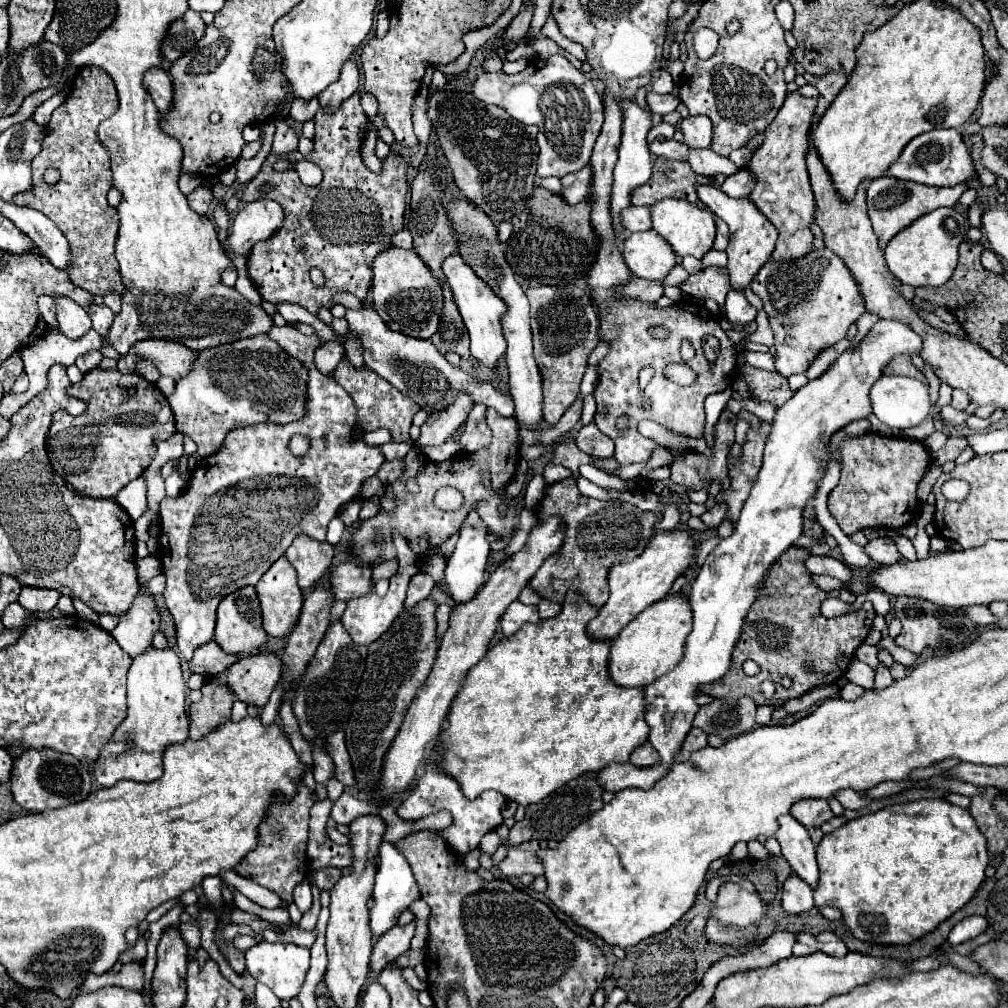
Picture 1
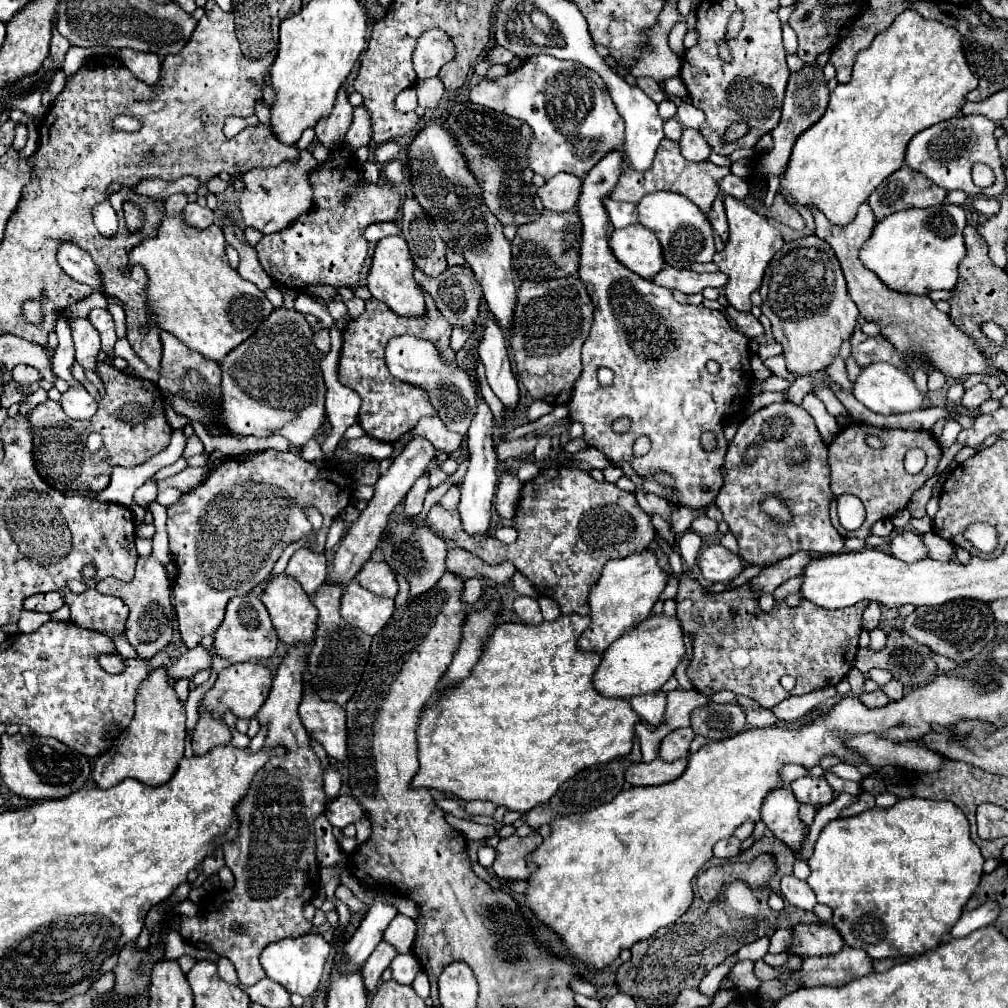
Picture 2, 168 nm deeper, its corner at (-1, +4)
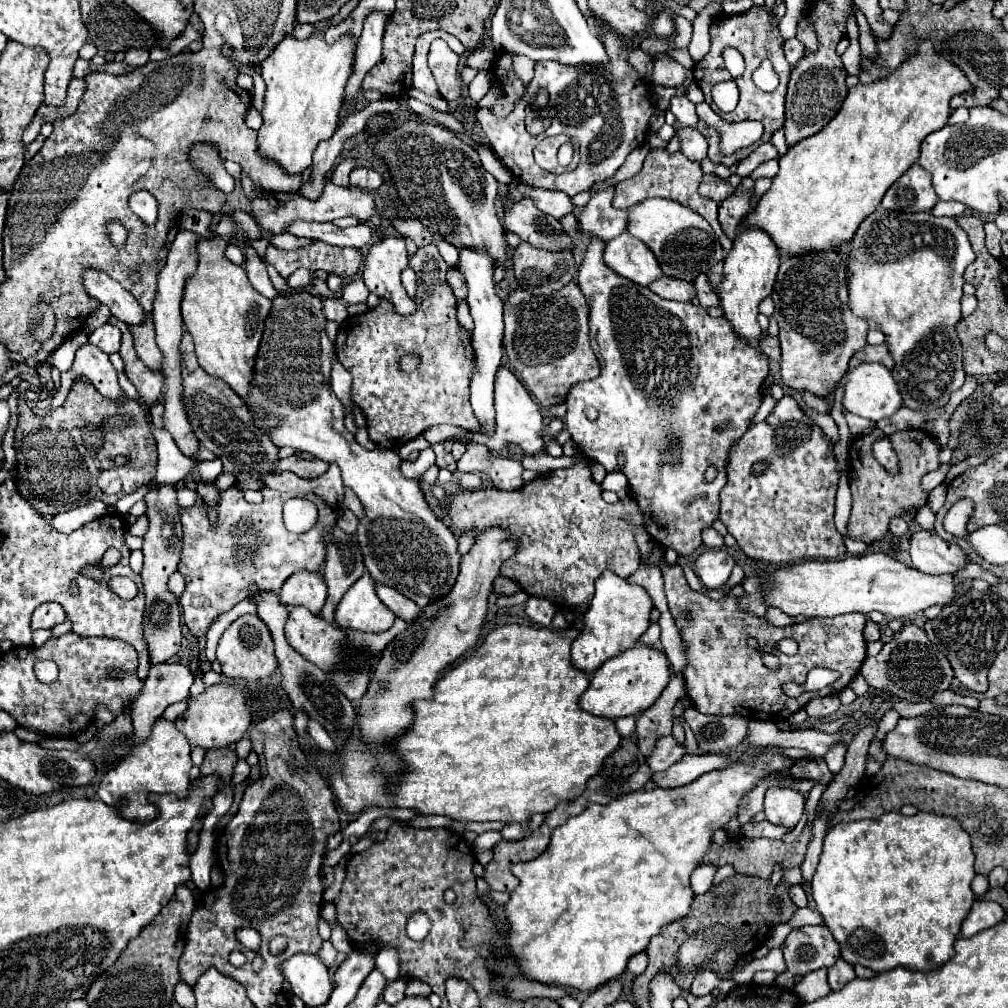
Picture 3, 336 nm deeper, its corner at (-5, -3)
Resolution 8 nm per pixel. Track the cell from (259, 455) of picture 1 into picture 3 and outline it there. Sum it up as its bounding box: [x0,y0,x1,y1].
[179,483,337,639]

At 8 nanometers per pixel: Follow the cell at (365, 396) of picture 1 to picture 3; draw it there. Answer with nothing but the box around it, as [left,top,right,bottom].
[335,241,479,449]

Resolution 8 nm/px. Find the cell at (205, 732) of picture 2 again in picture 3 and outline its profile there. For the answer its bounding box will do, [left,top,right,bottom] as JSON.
[201,747,237,785]

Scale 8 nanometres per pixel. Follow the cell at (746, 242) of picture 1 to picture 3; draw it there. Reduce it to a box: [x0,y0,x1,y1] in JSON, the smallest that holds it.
[719,227,781,339]

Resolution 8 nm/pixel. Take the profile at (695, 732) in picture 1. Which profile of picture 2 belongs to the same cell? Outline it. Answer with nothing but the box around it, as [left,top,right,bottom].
[657,728,695,762]

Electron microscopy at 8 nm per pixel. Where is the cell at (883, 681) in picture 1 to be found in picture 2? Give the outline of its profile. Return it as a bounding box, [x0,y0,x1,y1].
[859,690,889,708]

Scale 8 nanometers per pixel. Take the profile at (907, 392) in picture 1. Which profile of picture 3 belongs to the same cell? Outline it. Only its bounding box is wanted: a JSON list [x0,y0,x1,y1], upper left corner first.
[843,363,903,423]

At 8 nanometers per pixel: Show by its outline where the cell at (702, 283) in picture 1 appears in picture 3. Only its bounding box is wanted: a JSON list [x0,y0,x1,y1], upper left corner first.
[649,277,697,301]

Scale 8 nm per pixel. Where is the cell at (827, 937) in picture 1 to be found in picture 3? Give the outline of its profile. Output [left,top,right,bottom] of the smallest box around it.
[774,925,839,990]

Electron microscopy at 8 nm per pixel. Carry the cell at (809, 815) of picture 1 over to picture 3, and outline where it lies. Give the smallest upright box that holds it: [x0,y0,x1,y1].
[789,759,833,785]

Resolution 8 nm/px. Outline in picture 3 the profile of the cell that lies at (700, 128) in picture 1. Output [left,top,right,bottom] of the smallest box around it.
[671,97,699,127]

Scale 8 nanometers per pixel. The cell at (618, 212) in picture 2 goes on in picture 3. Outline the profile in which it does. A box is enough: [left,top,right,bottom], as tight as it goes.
[579,189,629,241]

